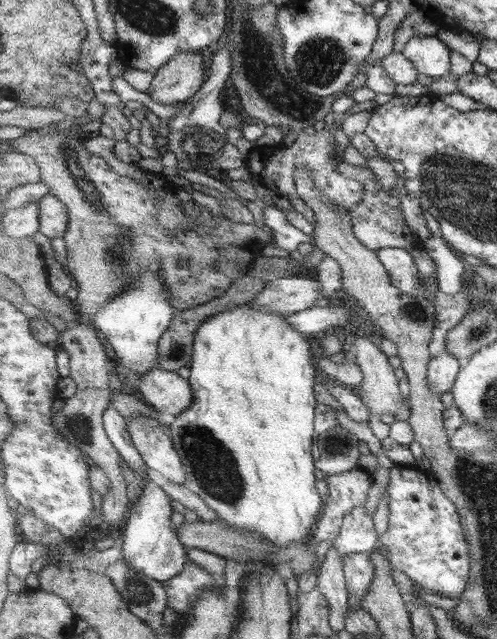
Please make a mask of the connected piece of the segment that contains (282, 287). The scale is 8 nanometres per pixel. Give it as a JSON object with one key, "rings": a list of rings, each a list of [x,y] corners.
{"rings":[[[280,277],[265,282],[260,294],[250,302],[256,311],[289,315],[310,309],[316,299],[322,298],[318,280],[312,277]]]}

